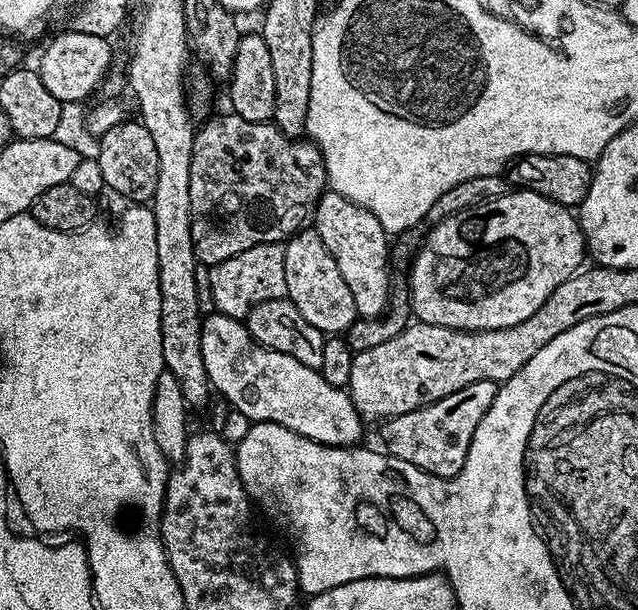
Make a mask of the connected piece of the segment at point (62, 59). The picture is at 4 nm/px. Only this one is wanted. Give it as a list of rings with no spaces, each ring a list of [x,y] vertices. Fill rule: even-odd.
[[[70,30],[57,33],[48,42],[43,57],[37,63],[41,82],[45,82],[45,90],[49,90],[49,94],[53,94],[53,98],[57,98],[64,106],[75,104],[94,92],[98,93],[113,67],[111,43],[108,37],[97,34],[81,34]]]

